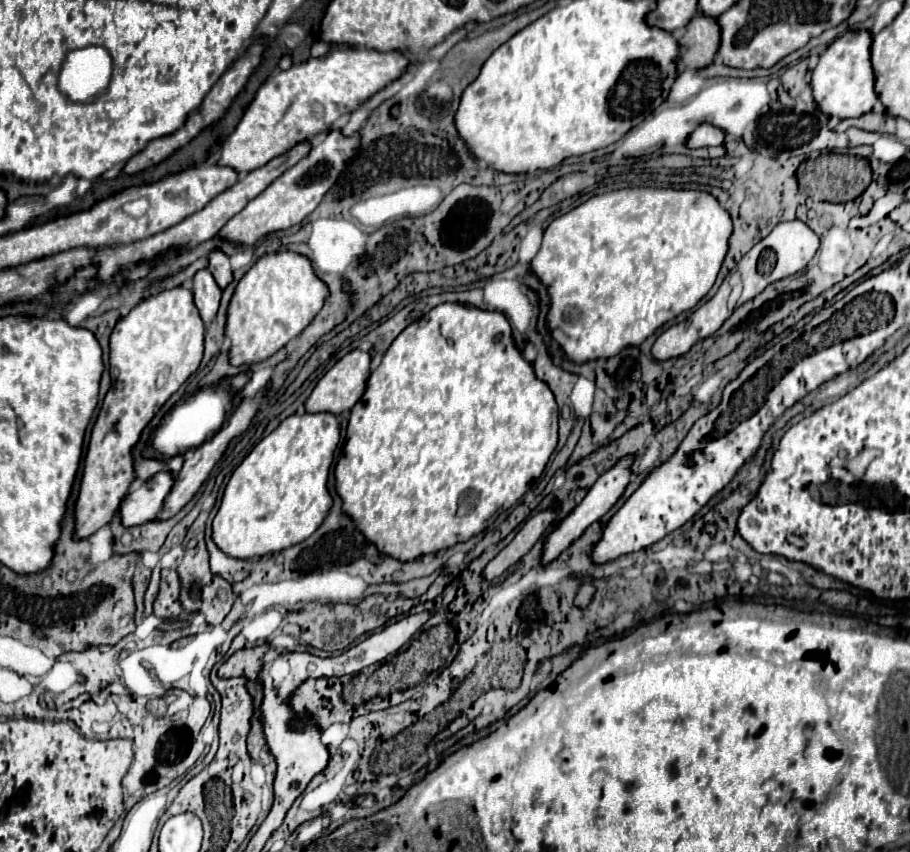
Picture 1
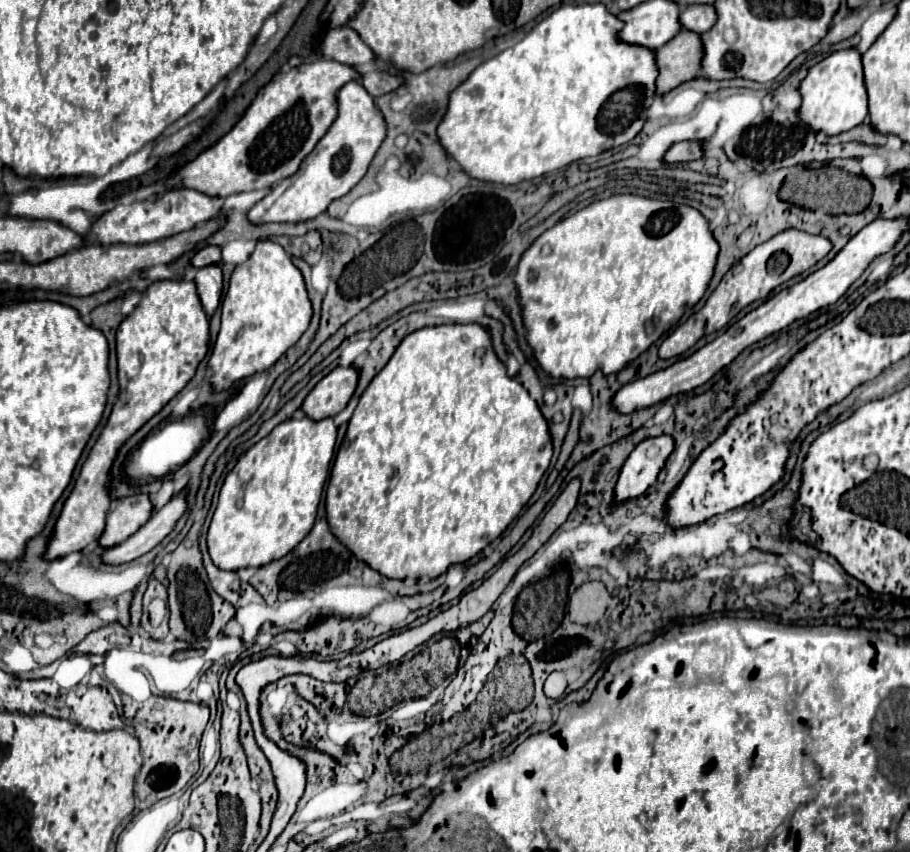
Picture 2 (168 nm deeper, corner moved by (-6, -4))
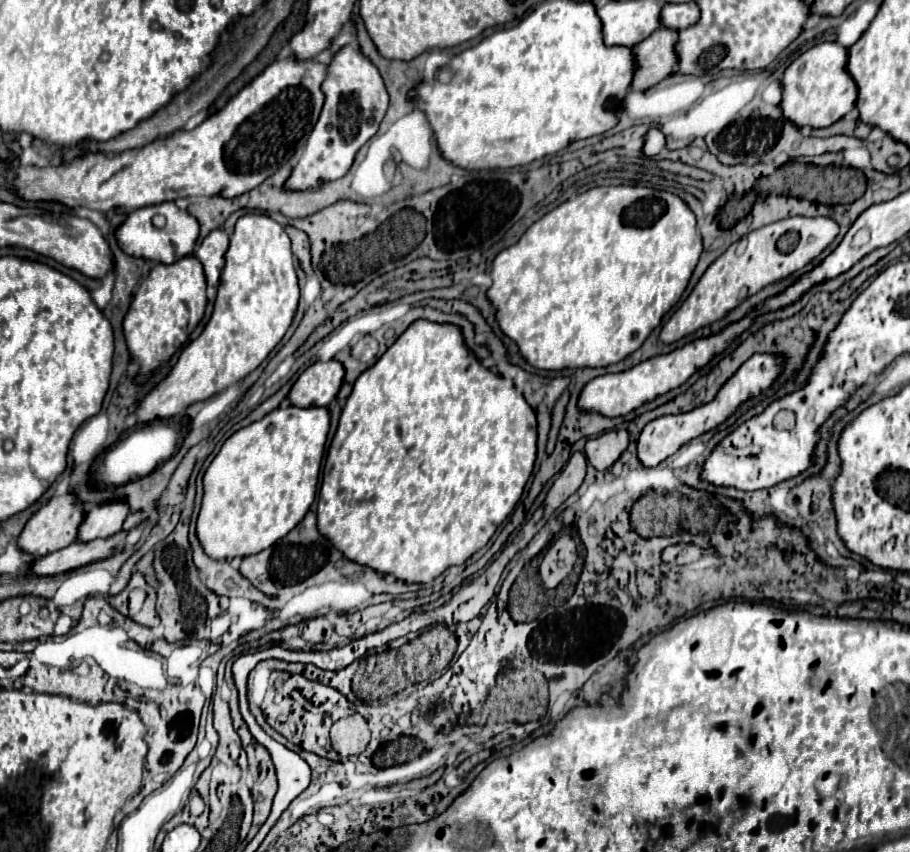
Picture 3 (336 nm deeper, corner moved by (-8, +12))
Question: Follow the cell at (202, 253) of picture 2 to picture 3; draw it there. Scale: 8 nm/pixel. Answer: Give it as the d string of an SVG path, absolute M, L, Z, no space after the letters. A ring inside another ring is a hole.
M162 202L162 204L138 208L138 210L130 212L126 222L116 230L116 238L126 254L138 256L138 258L148 258L148 260L154 260L160 264L174 264L180 258L192 254L198 236L200 236L200 228L196 224L196 218L192 218L186 210L180 210L174 202ZM156 214L162 214L166 218L164 228L156 228L152 224L152 218Z

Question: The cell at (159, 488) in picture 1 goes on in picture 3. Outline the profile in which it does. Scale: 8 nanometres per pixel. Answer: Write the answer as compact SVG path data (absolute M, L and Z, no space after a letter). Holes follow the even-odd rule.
M126 500L92 506L78 530L78 540L88 542L96 538L108 538L120 532L128 514L130 514L130 506Z

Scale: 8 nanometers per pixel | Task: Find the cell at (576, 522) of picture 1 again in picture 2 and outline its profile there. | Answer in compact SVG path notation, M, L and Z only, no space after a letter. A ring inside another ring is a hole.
M664 434L664 436L642 440L620 470L614 500L624 502L642 496L656 482L672 450L674 450L672 436Z

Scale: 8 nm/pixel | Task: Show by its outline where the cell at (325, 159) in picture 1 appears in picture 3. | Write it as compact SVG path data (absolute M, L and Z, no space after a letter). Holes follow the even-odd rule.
M344 46L338 54L334 54L332 62L328 64L328 76L322 88L326 102L320 120L316 122L306 148L284 182L284 190L314 192L322 184L346 176L354 164L356 152L378 132L378 126L388 110L388 92L384 82L376 66L358 48Z

